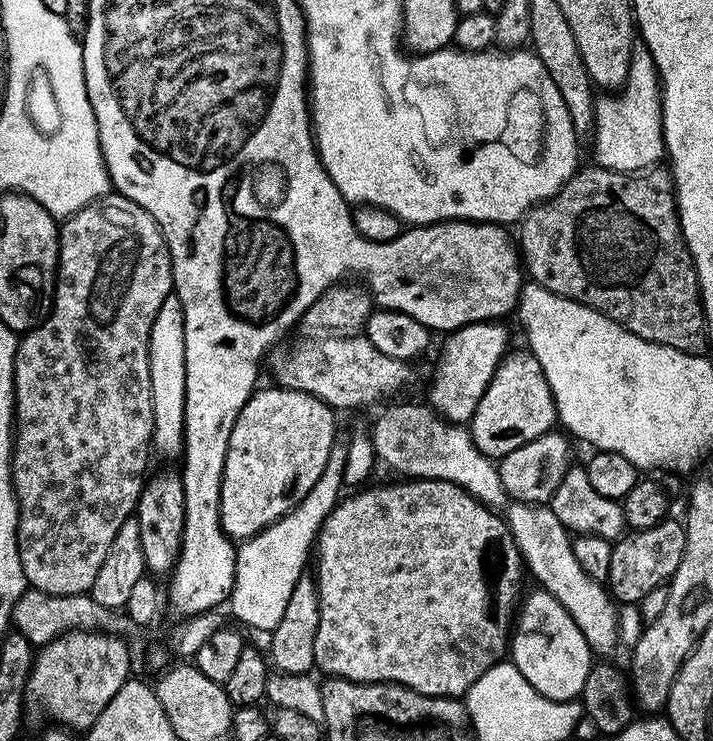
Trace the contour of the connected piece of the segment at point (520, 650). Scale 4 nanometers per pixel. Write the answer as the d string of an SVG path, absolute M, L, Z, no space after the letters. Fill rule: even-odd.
M535 591L528 597L525 595L519 605L518 619L510 636L511 663L538 694L551 700L577 699L593 666L594 653L567 610L549 592Z

